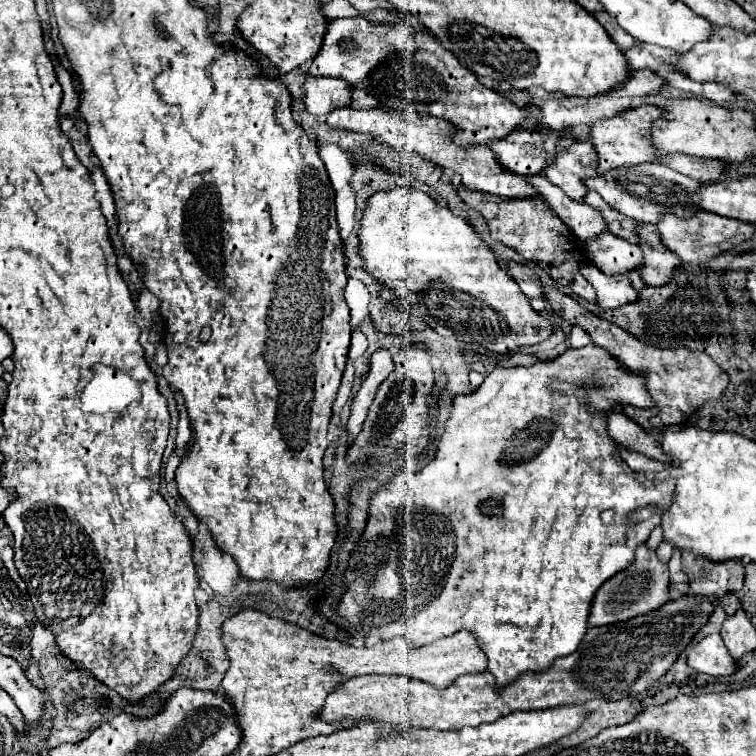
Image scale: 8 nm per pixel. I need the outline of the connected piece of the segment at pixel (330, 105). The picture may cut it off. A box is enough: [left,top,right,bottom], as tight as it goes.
[303,76,351,118]

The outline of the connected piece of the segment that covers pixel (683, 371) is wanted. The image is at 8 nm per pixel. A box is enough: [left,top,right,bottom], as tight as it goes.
[573,312,729,430]

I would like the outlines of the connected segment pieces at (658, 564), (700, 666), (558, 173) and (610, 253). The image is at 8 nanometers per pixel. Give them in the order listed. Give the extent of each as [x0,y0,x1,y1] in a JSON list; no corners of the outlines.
[[589,544,671,626],[687,634,737,676],[547,144,597,200],[585,232,645,276]]

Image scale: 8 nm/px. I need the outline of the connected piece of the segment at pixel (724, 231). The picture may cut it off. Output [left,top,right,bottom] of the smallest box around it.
[659,212,755,264]

